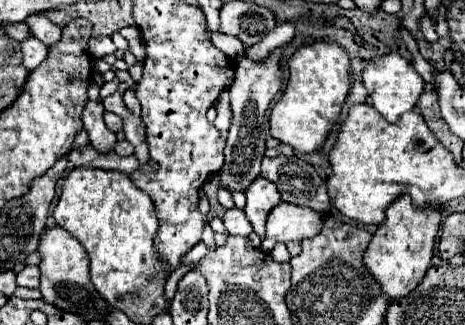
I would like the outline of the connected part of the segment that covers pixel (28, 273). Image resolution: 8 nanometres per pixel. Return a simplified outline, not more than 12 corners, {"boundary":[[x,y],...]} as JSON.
{"boundary":[[27,265],[17,273],[17,285],[37,289],[39,267]]}

